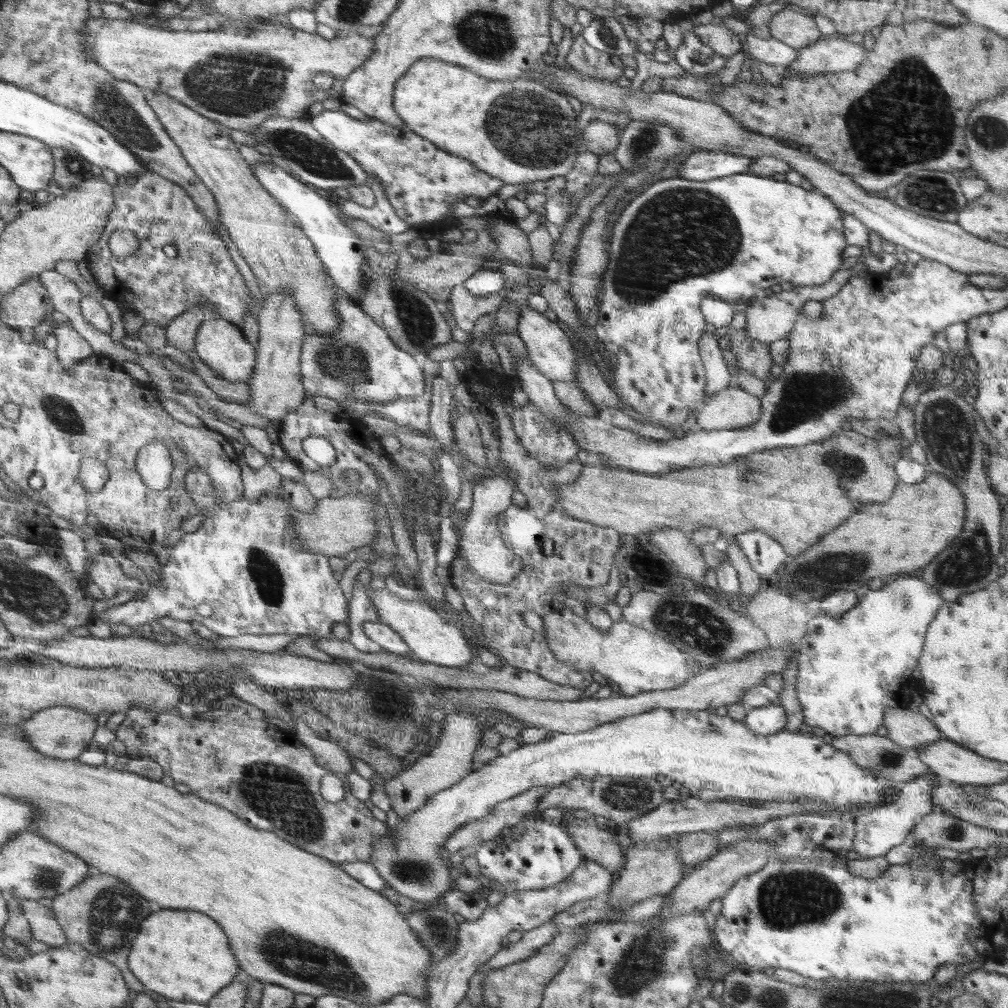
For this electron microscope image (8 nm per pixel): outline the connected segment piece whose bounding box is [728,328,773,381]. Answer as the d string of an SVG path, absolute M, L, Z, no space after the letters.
M732 328L728 333L731 334L729 350L736 355L741 368L756 378L770 381L773 378L770 373L773 359L770 356L769 345L750 338L745 329Z

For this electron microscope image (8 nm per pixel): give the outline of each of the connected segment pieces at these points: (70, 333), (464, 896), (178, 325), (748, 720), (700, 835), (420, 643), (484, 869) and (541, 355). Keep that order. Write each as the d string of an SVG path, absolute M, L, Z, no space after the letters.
M61 323L53 328L53 334L58 341L56 349L57 359L67 369L74 366L80 360L94 355L91 344L73 326L68 323Z
M483 886L480 892L464 892L458 889L445 892L442 904L450 911L463 916L466 921L478 921L490 908L486 898L493 892L493 888Z
M195 306L177 316L167 328L168 345L187 354L189 351L193 351L196 347L197 330L204 322L204 315L205 309Z
M770 703L765 707L753 707L742 721L752 732L770 736L786 727L787 716L781 703Z
M714 830L698 831L690 836L678 835L677 839L681 860L689 870L699 866L720 851L719 840Z
M387 588L374 590L369 596L378 613L379 620L393 628L405 640L409 655L418 661L424 661L445 667L468 667L473 662L473 652L466 644L462 632L454 626L454 622L444 622L430 605L430 602L402 600Z
M540 814L526 816L520 823L513 824L492 840L477 847L475 857L479 864L480 875L489 878L495 886L504 886L507 892L541 891L544 887L556 887L565 882L570 875L583 863L582 852L574 846L575 842L562 830L562 826L554 826L543 819Z
M523 305L519 312L517 335L525 342L527 358L540 374L552 381L577 382L577 360L576 348L572 348L570 338L564 334L564 330L544 318L540 312L528 305Z

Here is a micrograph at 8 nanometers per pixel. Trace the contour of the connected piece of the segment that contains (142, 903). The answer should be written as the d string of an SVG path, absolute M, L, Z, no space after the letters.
M92 871L84 882L78 883L64 894L55 896L52 909L56 922L66 936L66 942L81 944L92 956L101 957L117 965L125 973L126 984L130 986L130 991L142 993L144 986L129 968L128 952L132 948L134 936L138 934L140 922L152 912L146 898L142 898L140 894L136 896L136 916L134 916L132 890L128 890L128 886L114 876Z

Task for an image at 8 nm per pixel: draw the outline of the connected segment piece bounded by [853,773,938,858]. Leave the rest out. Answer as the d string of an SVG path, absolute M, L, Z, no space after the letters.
M921 774L898 784L897 797L890 803L860 812L855 817L853 850L860 858L885 856L894 846L903 846L913 826L933 811L932 789L937 778L932 774Z

